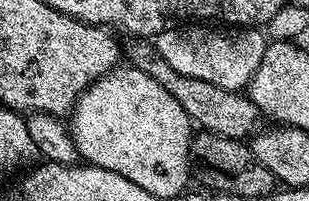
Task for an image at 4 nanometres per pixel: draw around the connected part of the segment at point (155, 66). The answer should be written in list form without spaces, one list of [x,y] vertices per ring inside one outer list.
[[[135,40],[132,42],[135,43],[128,50],[126,47],[125,50],[126,61],[141,72],[153,76],[153,80],[157,80],[157,84],[161,84],[161,88],[165,88],[165,92],[169,92],[169,96],[173,96],[173,100],[177,100],[181,108],[185,108],[185,112],[196,127],[202,128],[209,134],[240,140],[250,139],[256,133],[261,115],[257,104],[253,104],[253,100],[248,98],[246,93],[217,88],[217,84],[209,84],[207,80],[193,80],[191,76],[181,76],[181,72],[169,68],[161,52],[157,52],[154,41]]]

